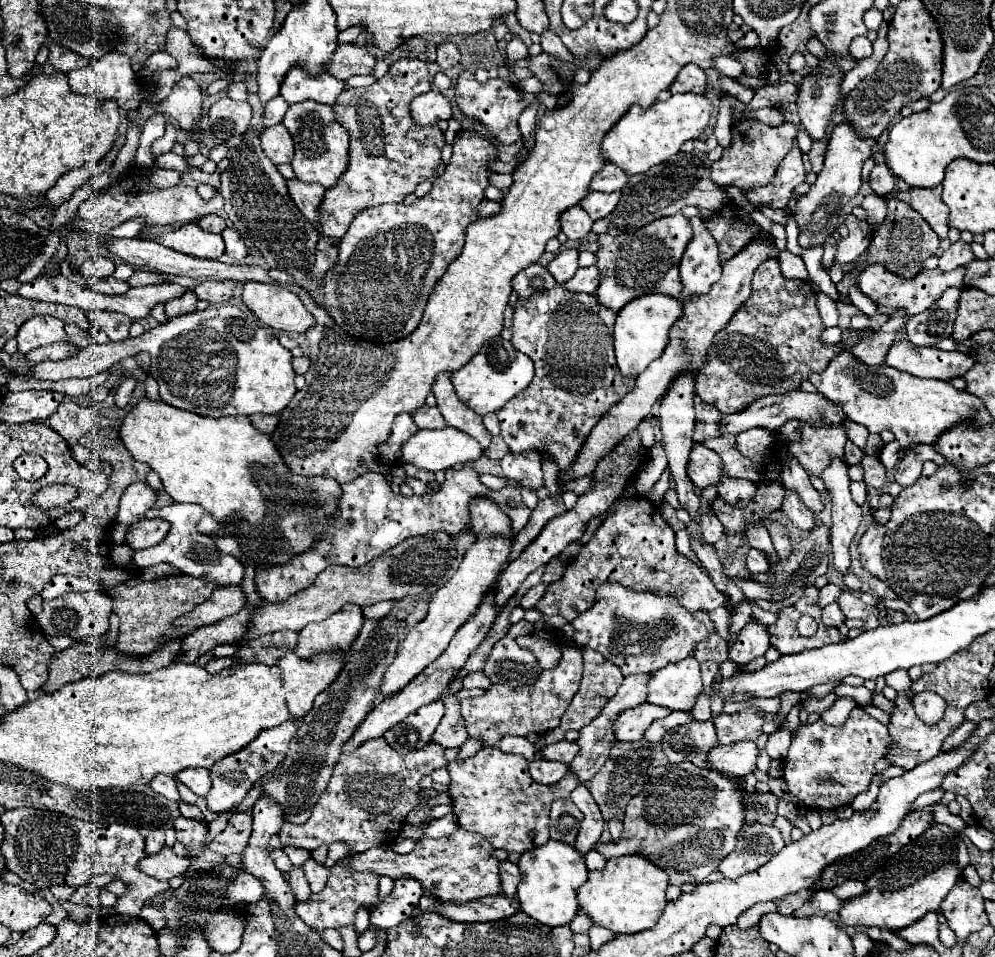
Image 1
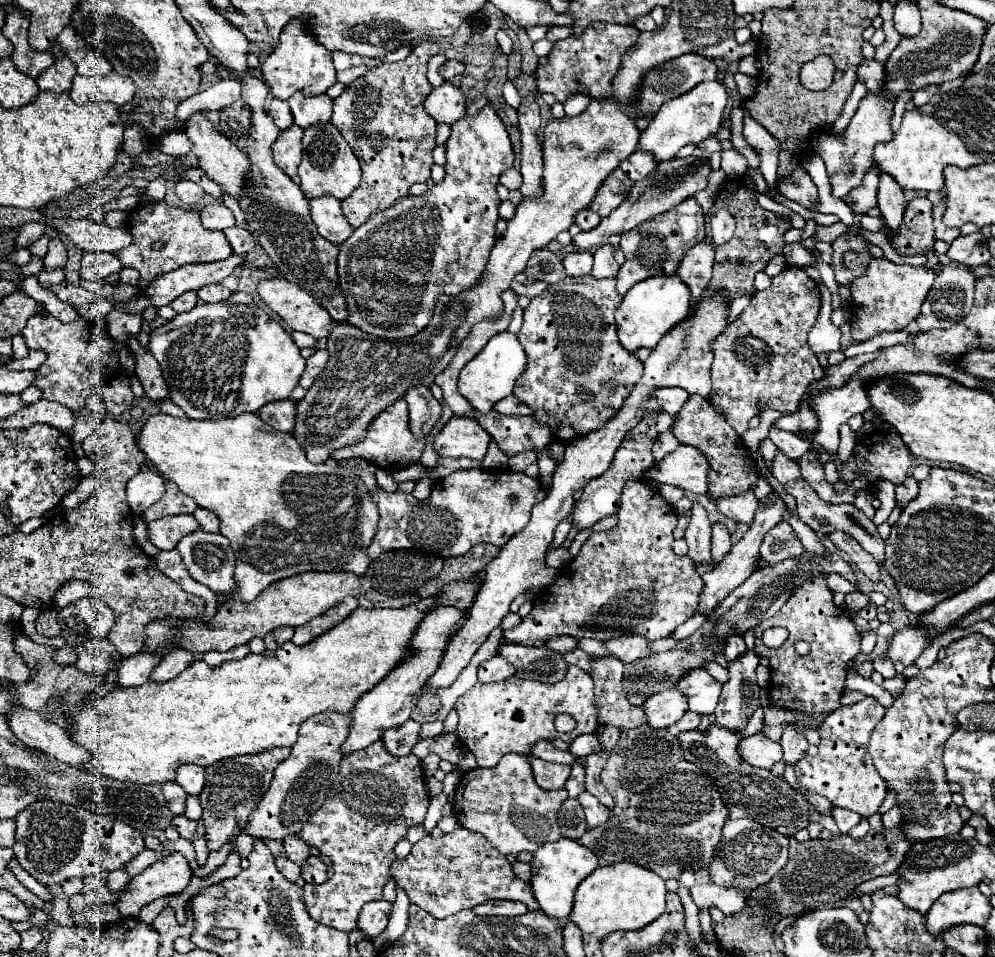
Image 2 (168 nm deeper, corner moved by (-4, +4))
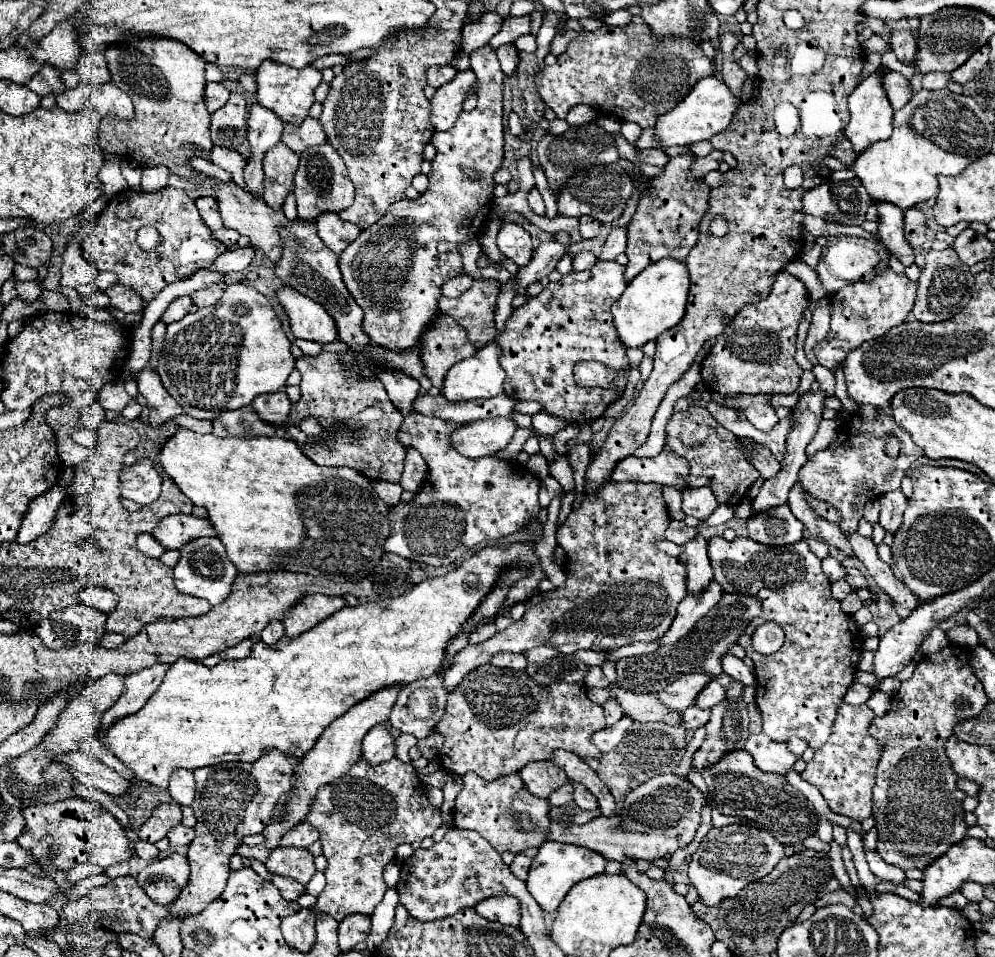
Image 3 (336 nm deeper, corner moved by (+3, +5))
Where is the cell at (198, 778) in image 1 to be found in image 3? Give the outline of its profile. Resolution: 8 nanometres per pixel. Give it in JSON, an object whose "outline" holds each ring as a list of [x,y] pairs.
{"outline":[[[175,771],[169,779],[169,795],[171,799],[185,807],[191,803],[191,799],[195,797],[195,779],[193,779],[193,771]]]}

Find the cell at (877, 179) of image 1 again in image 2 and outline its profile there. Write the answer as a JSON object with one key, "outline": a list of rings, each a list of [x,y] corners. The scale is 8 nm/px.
{"outline":[[[882,172],[880,176],[880,184],[878,184],[878,208],[890,228],[890,232],[898,232],[900,222],[902,222],[902,212],[906,208],[906,198],[902,188],[898,186],[898,182],[894,182],[894,178],[886,176],[886,172]]]}

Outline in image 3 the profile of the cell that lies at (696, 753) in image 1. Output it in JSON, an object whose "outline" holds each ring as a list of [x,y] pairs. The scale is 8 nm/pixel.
{"outline":[[[733,751],[733,755],[725,755],[723,763],[717,763],[711,771],[703,771],[703,779],[709,787],[715,827],[731,823],[753,825],[769,831],[781,843],[803,843],[817,831],[819,817],[807,797],[793,789],[785,777],[759,771],[747,751]]]}

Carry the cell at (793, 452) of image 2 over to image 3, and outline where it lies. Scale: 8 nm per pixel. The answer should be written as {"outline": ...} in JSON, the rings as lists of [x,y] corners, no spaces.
{"outline":[[[713,393],[711,399],[719,405],[741,409],[745,417],[759,431],[771,431],[771,427],[775,427],[775,423],[779,421],[769,395],[717,395]]]}

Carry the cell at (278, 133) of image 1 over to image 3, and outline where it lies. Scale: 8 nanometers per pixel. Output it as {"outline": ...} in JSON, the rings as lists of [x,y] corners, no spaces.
{"outline":[[[277,143],[271,151],[263,157],[263,173],[265,173],[265,193],[263,201],[273,207],[281,209],[289,191],[293,191],[295,171],[299,167],[299,155],[287,151],[283,143]]]}

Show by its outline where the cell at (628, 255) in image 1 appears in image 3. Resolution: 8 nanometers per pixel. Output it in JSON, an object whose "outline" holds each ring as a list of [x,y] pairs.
{"outline":[[[683,153],[673,157],[665,169],[651,177],[643,197],[637,205],[637,211],[629,223],[629,239],[627,239],[627,271],[625,281],[631,281],[637,273],[641,273],[651,263],[659,259],[687,259],[691,247],[697,243],[699,221],[707,211],[711,187],[703,181],[703,177],[695,177],[689,173],[691,163],[697,157],[693,153]]]}

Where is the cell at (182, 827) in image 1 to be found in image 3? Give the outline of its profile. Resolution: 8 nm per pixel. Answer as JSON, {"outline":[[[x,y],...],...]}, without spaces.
{"outline":[[[179,825],[179,827],[173,827],[169,833],[167,833],[167,839],[171,843],[171,847],[183,847],[183,845],[191,845],[195,837],[195,831],[185,827],[185,825]]]}

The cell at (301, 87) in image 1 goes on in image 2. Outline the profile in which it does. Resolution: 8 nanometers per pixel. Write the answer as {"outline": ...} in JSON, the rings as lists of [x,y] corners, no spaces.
{"outline":[[[294,92],[290,96],[290,110],[294,116],[294,124],[306,128],[306,124],[328,122],[332,116],[332,98],[328,94],[306,96],[304,92]]]}

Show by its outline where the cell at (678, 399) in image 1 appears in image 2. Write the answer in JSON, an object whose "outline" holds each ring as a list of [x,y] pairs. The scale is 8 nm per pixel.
{"outline":[[[692,504],[690,510],[690,524],[686,528],[686,542],[688,542],[688,558],[696,564],[712,562],[710,558],[710,520],[702,504]]]}

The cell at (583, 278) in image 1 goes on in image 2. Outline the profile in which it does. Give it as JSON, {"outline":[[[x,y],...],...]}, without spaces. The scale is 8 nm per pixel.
{"outline":[[[604,244],[600,246],[596,252],[594,252],[594,266],[592,266],[592,272],[590,276],[594,278],[612,278],[618,274],[618,264],[614,260],[614,252],[612,252],[612,244]]]}

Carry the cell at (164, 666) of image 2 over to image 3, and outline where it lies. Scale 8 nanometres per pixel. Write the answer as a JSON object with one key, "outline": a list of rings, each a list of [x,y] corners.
{"outline":[[[157,663],[155,667],[149,667],[149,669],[127,675],[125,689],[123,689],[121,697],[101,719],[99,737],[101,737],[101,731],[107,731],[115,721],[137,713],[149,701],[149,697],[159,689],[167,669],[169,669],[169,665],[159,665]]]}

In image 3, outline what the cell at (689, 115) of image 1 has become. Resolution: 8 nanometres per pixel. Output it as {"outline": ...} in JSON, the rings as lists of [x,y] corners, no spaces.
{"outline":[[[715,75],[705,77],[691,89],[691,93],[673,111],[659,117],[659,121],[655,125],[655,133],[665,147],[691,145],[695,141],[711,139],[713,135],[717,135],[729,127],[729,123],[739,107],[739,101],[741,99],[737,95],[733,95],[731,89],[721,79],[717,79]]]}

